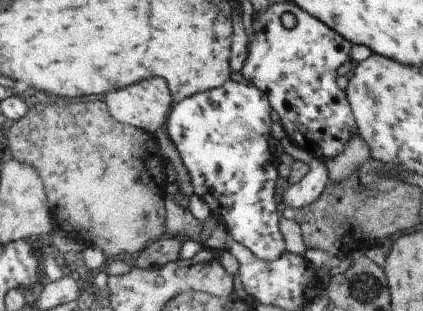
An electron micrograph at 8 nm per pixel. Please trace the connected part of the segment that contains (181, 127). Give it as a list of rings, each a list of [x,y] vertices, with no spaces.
[[[226,80],[219,88],[188,96],[172,104],[163,128],[186,168],[193,193],[210,207],[210,214],[224,225],[230,239],[262,261],[272,261],[286,250],[274,206],[277,170],[273,153],[268,150],[272,123],[270,111],[267,96],[259,89],[248,83],[244,85]]]

